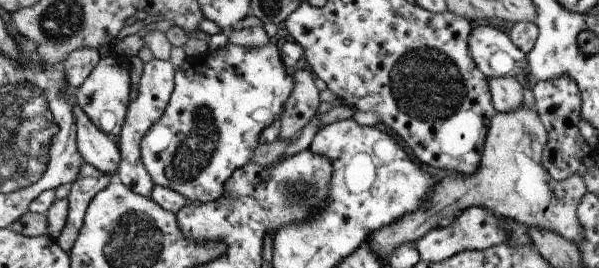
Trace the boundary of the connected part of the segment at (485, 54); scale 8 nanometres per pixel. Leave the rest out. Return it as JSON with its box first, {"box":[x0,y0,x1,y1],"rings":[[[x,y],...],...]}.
{"box":[468,27,527,80],"rings":[[[475,27],[468,35],[468,48],[475,65],[487,79],[511,76],[526,80],[527,54],[511,41],[507,31]]]}

